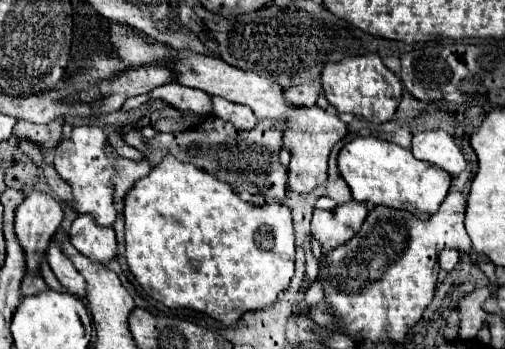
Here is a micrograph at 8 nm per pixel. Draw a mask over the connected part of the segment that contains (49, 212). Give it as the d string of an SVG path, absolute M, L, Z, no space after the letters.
M32 190L16 208L16 236L26 252L28 272L38 272L42 254L46 252L52 234L60 228L62 206L50 194Z

